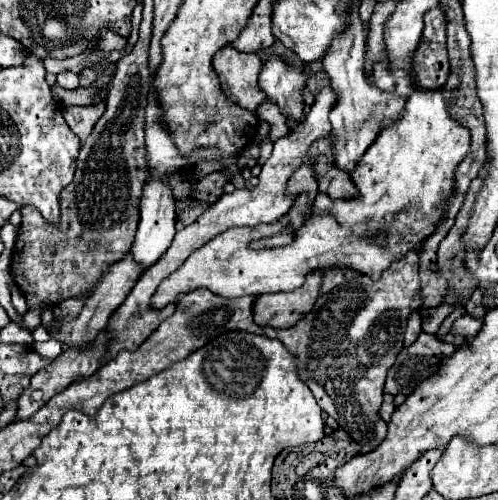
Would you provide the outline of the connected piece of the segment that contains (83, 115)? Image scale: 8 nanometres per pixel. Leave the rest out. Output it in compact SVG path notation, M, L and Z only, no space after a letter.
M99 102L97 106L67 106L63 108L63 118L67 120L69 128L79 136L81 142L87 139L87 136L93 130L95 120L101 118L105 110L105 102Z

